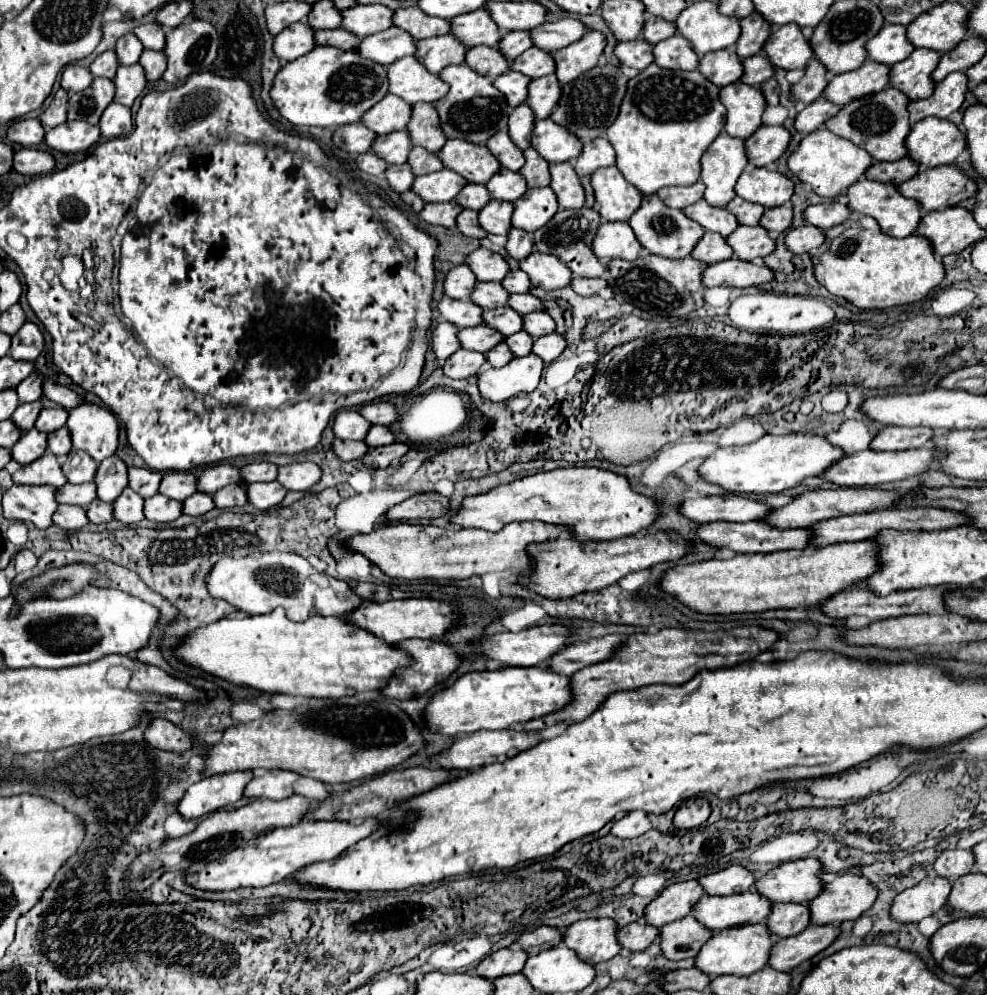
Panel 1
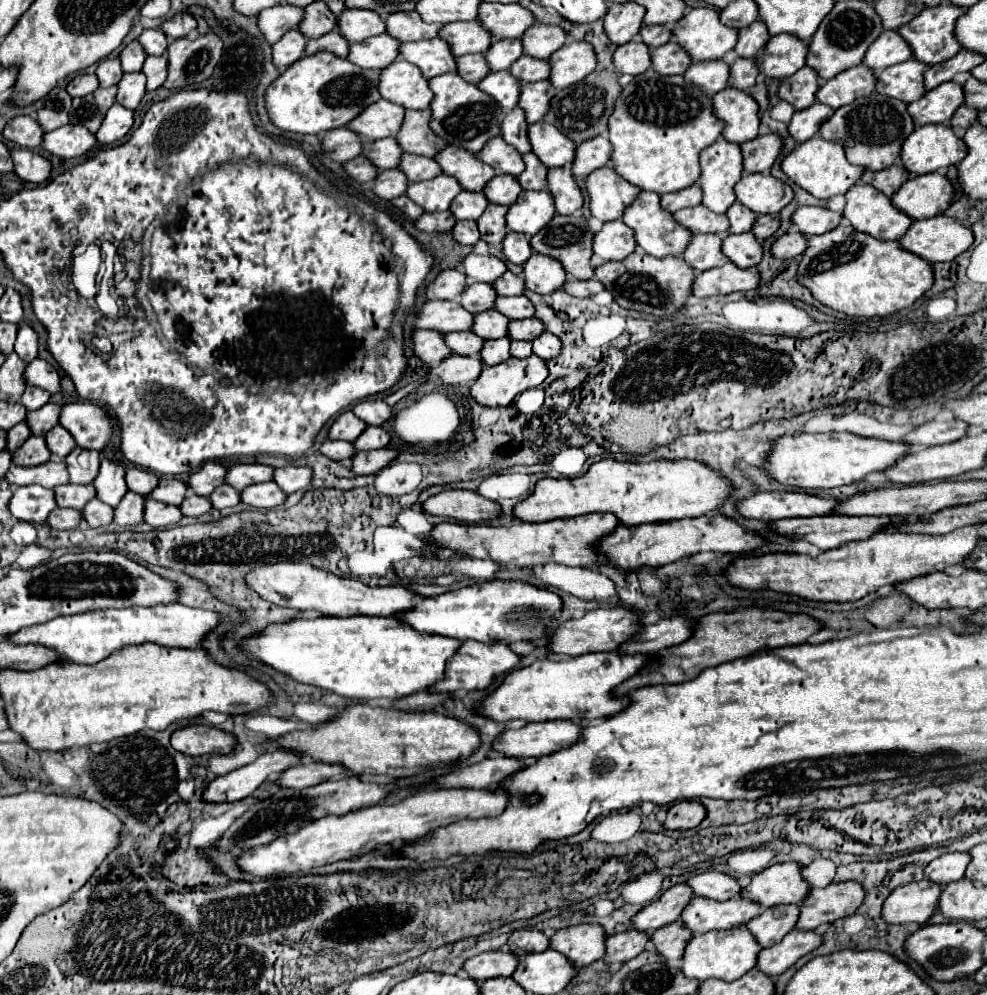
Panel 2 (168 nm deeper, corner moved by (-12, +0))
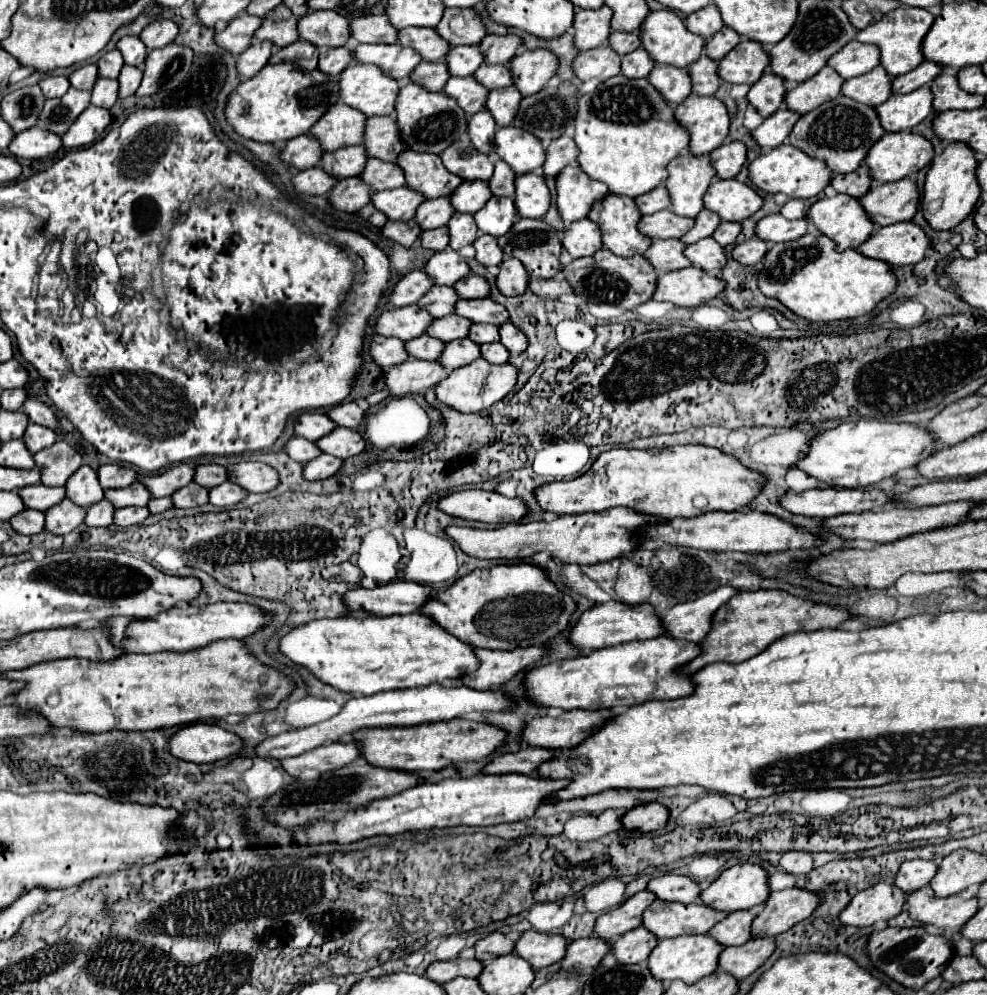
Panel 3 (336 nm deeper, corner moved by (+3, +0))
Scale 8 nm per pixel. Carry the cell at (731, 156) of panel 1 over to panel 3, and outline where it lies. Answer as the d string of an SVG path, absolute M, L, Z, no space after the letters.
M681 154L667 166L665 188L669 190L671 210L685 218L695 218L703 210L703 194L715 178L709 156Z

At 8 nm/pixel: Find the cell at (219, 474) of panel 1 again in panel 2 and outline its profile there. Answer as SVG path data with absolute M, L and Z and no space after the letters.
M206 462L198 472L194 472L188 478L188 488L190 492L198 494L198 496L208 496L212 494L212 490L216 486L224 484L224 474L228 472L228 468L220 462Z

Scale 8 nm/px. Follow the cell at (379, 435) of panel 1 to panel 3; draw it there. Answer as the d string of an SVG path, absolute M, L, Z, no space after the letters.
M335 426L329 434L325 434L325 438L319 438L315 444L323 454L331 454L341 460L357 456L365 448L365 440L357 430L339 426Z

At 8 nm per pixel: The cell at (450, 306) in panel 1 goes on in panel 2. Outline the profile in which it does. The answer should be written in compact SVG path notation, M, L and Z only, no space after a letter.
M432 300L422 306L416 328L430 328L448 334L456 330L470 330L472 318L474 314L468 314L468 310L454 300Z

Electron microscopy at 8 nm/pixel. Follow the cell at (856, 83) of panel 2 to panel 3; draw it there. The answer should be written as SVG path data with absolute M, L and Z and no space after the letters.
M829 66L821 68L819 74L801 82L797 88L785 94L785 106L797 114L807 114L841 94L843 80Z

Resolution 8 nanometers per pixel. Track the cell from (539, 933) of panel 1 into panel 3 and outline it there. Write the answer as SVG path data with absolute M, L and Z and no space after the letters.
M493 932L485 938L481 938L475 946L475 958L481 962L489 962L497 956L505 956L513 952L513 940L507 940L501 932Z

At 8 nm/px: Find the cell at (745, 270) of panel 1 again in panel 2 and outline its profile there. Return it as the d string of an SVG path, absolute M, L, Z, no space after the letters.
M726 262L720 268L710 268L708 272L700 272L694 280L694 296L714 296L714 294L732 294L732 292L748 292L754 290L760 284L760 274L756 274L754 268L738 268L732 266L732 262Z

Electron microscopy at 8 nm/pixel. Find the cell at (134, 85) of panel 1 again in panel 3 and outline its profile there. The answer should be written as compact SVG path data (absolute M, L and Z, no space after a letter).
M99 78L91 90L91 104L101 108L111 108L117 102L117 82Z

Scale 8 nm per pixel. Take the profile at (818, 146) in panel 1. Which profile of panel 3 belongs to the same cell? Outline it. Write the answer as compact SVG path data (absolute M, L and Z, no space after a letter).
M781 144L769 152L763 152L749 164L749 180L767 194L785 194L789 198L813 198L817 196L831 180L831 170L825 166L823 160L809 158L801 150L793 148L791 144Z

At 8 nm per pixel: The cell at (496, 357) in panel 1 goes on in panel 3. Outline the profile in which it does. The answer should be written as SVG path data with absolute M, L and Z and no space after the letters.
M463 338L457 342L445 344L445 350L441 352L441 358L437 358L437 362L441 362L447 370L455 370L477 358L481 358L479 346L475 342L471 342L469 338Z

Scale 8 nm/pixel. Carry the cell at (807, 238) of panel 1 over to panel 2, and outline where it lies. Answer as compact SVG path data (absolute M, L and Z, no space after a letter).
M788 232L772 244L772 254L776 258L796 258L798 254L804 254L806 248L808 248L808 240L804 234Z

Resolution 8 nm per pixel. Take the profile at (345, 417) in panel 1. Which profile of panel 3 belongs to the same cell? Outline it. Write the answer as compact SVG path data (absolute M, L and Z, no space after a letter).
M303 412L295 420L293 430L297 436L315 442L317 438L329 434L333 430L333 426L335 424L329 418L325 418L325 414L321 414L321 412Z

